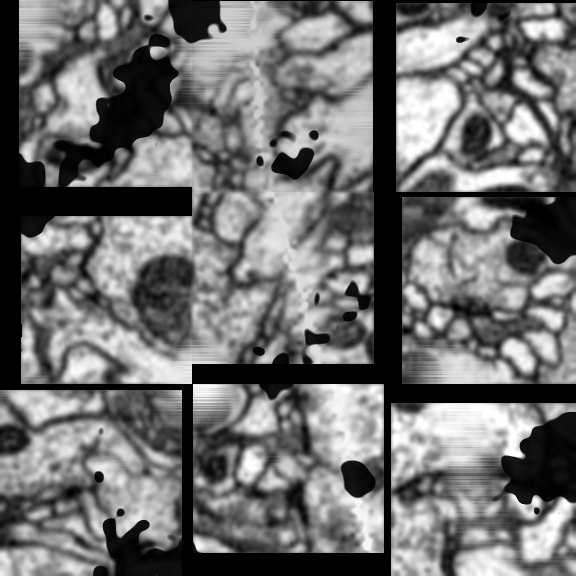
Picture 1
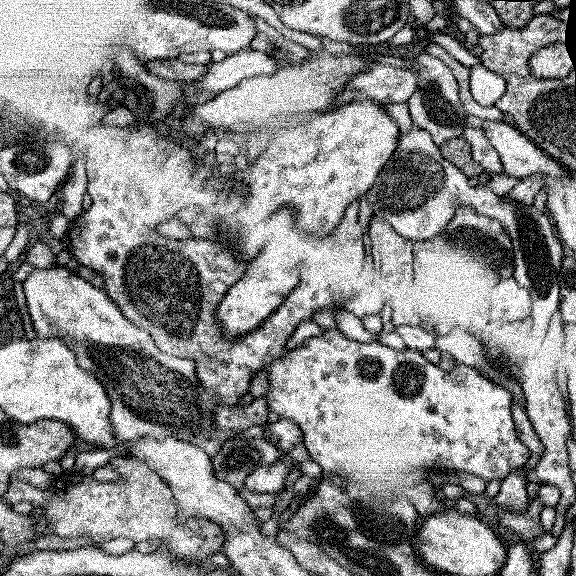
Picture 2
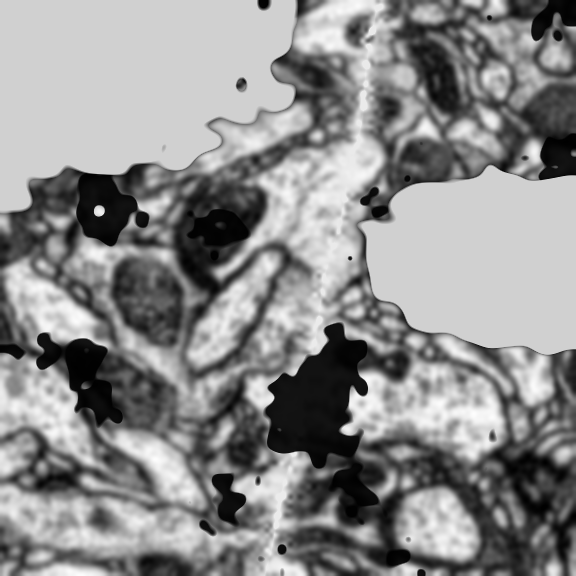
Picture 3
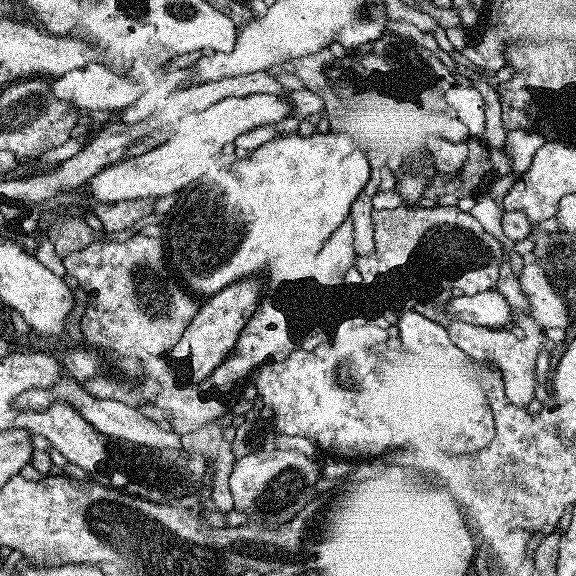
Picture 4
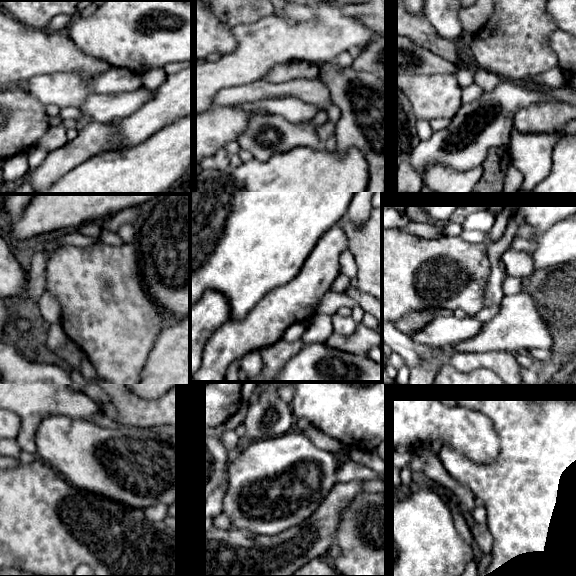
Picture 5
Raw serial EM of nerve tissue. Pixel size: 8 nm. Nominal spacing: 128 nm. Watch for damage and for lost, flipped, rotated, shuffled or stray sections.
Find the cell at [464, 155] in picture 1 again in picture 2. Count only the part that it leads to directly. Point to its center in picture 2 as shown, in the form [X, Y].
[437, 107]

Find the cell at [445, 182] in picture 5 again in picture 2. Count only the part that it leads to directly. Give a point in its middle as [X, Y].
[482, 151]

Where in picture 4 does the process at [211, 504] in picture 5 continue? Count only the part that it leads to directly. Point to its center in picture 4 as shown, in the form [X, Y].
[207, 441]

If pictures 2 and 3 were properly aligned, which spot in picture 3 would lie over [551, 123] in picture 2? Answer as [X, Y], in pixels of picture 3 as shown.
[563, 116]

